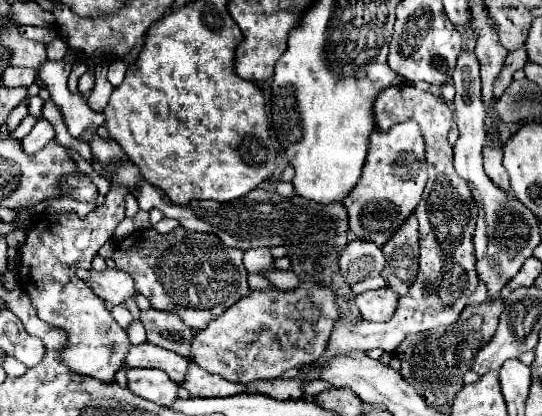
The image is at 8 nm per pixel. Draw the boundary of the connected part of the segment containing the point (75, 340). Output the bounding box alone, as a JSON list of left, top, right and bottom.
[18,170,130,384]

